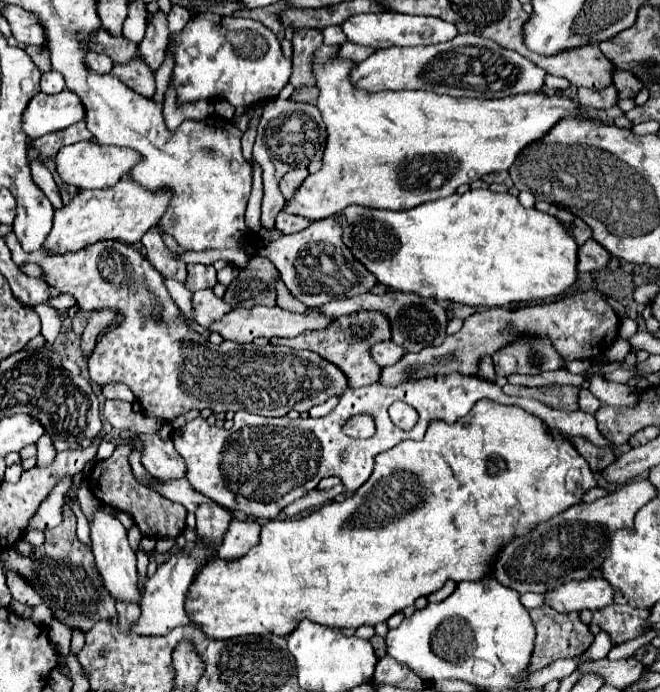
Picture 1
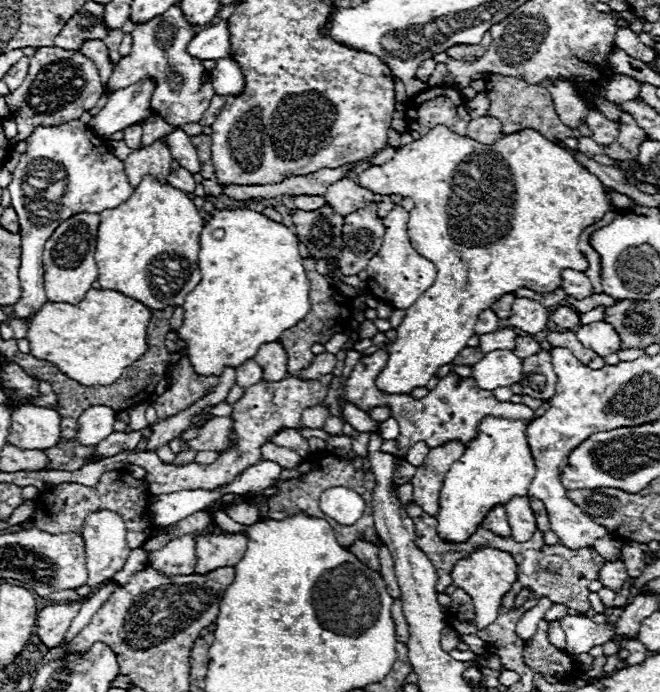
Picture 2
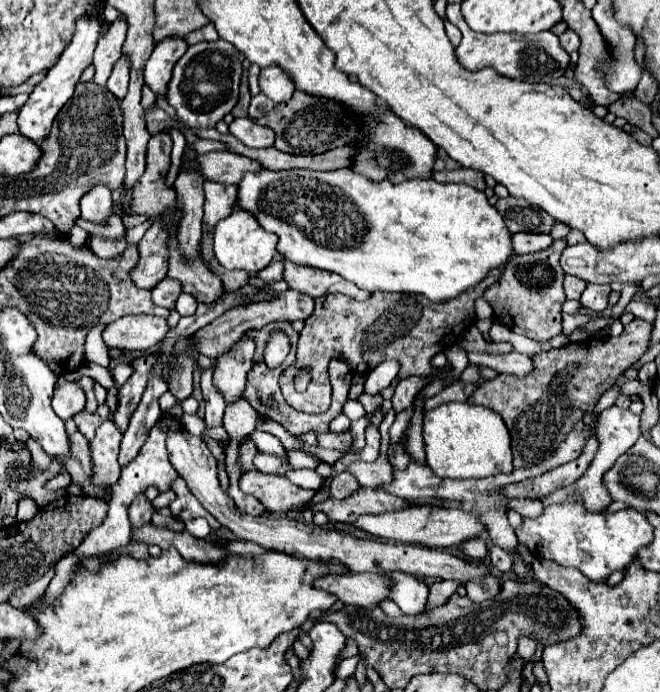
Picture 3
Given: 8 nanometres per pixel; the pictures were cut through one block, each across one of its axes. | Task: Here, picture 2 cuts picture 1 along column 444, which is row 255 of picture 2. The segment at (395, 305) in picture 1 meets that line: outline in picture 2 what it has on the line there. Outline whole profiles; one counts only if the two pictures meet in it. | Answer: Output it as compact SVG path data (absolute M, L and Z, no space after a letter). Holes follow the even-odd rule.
M324 204L314 212L296 210L292 222L296 226L298 240L310 248L312 258L338 258L344 216L336 214L328 204Z

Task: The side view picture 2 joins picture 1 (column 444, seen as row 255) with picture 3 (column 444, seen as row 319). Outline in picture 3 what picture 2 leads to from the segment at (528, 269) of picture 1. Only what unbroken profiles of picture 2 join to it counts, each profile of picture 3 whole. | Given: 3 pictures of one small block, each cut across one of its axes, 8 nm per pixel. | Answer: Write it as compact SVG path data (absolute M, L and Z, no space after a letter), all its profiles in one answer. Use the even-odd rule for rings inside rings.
M348 168L332 170L332 172L314 172L314 170L284 170L284 172L272 172L262 170L260 174L248 172L244 180L238 186L238 202L240 208L254 212L254 216L260 220L260 226L268 232L278 234L278 252L284 254L294 264L308 264L314 268L324 268L328 272L336 272L342 278L354 282L358 288L368 292L406 292L406 294L424 294L430 302L448 302L468 288L474 288L480 284L490 270L504 266L510 256L514 254L512 248L512 236L500 216L500 212L488 204L488 198L484 192L474 190L466 184L440 184L436 180L406 180L404 184L392 184L388 180L384 182L372 182L364 176L358 176L356 172L350 172Z

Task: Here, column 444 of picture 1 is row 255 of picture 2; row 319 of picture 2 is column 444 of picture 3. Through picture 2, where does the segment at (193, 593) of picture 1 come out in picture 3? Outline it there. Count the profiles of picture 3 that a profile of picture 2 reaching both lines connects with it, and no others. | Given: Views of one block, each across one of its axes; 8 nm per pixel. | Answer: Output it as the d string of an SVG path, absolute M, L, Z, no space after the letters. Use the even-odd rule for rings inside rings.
M466 402L442 404L424 414L422 436L426 464L436 476L452 480L480 480L496 474L510 474L514 470L508 428L496 412L484 406L470 406Z

